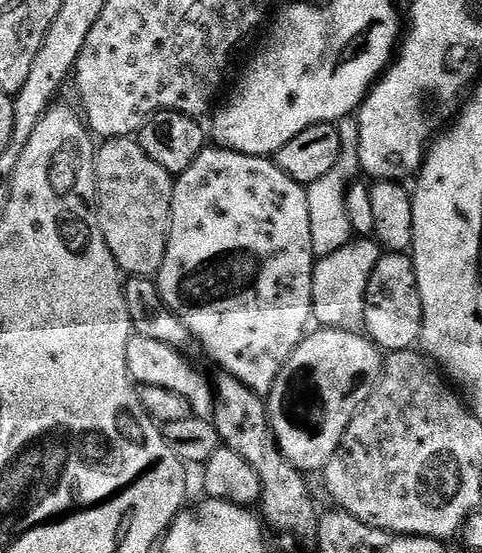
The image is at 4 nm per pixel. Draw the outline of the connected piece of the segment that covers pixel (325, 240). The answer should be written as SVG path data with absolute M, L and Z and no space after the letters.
M353 116L343 117L337 122L340 135L340 157L336 159L336 167L328 171L328 175L316 179L316 183L306 186L308 195L308 216L312 222L312 247L315 258L332 255L332 251L340 251L355 236L352 223L348 219L348 207L346 206L346 191L352 182L359 176L362 164L358 158L358 144L360 133L357 120Z

